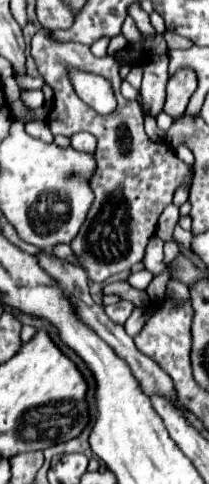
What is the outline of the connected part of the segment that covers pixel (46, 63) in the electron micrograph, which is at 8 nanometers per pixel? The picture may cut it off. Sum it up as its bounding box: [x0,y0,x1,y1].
[32,29,192,283]

